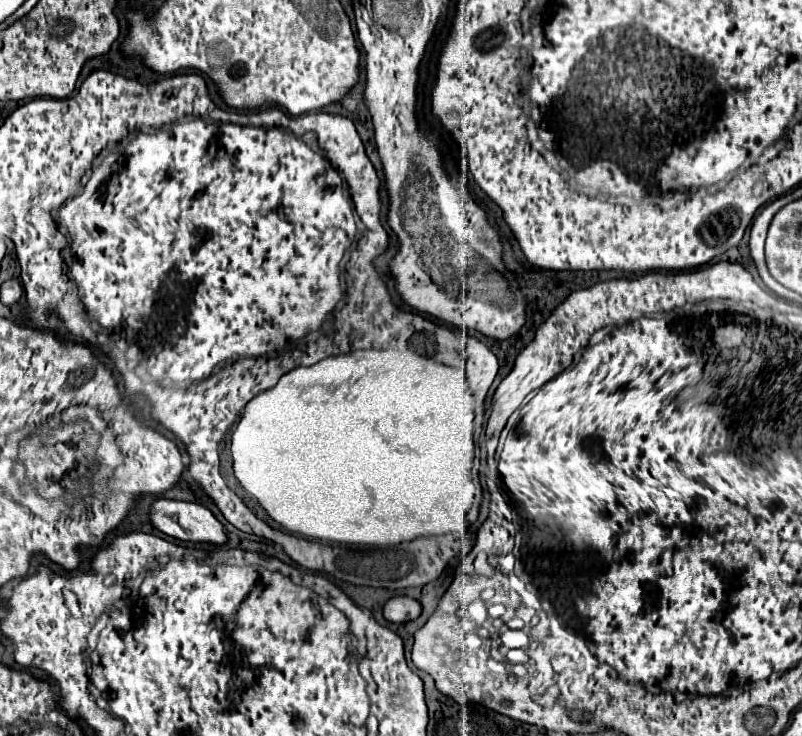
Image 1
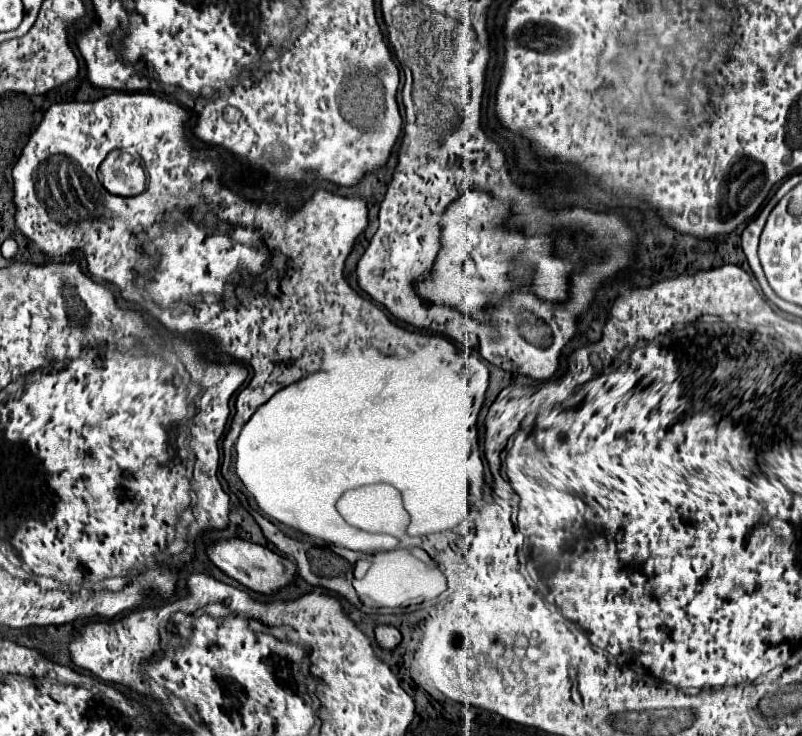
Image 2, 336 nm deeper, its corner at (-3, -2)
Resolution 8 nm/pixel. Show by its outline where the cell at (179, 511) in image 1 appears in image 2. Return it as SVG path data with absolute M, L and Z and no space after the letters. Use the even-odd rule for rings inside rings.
M229 538L229 540L217 540L211 542L205 550L207 558L227 576L231 576L233 580L241 582L243 586L261 592L261 594L271 594L275 590L279 590L281 586L289 584L293 580L295 574L295 564L289 562L287 558L271 552L269 548L263 548L259 544L241 540L241 538Z

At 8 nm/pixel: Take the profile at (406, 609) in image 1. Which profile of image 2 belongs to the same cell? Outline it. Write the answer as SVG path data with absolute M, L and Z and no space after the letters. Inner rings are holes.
M379 624L375 628L375 638L379 642L379 646L383 648L395 648L399 642L401 642L401 632L395 628L395 626L389 626L389 624Z

